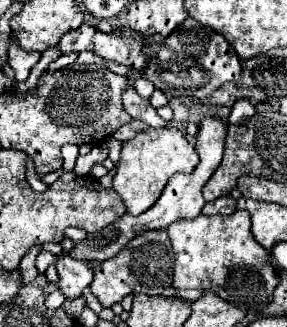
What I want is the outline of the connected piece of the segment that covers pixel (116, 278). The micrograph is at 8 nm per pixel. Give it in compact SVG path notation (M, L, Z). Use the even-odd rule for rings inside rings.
M151 230L141 236L135 236L115 258L101 262L95 268L95 280L91 282L91 292L97 300L109 308L115 302L121 302L127 294L141 292L149 296L173 296L173 262L169 256L169 234L167 230Z

